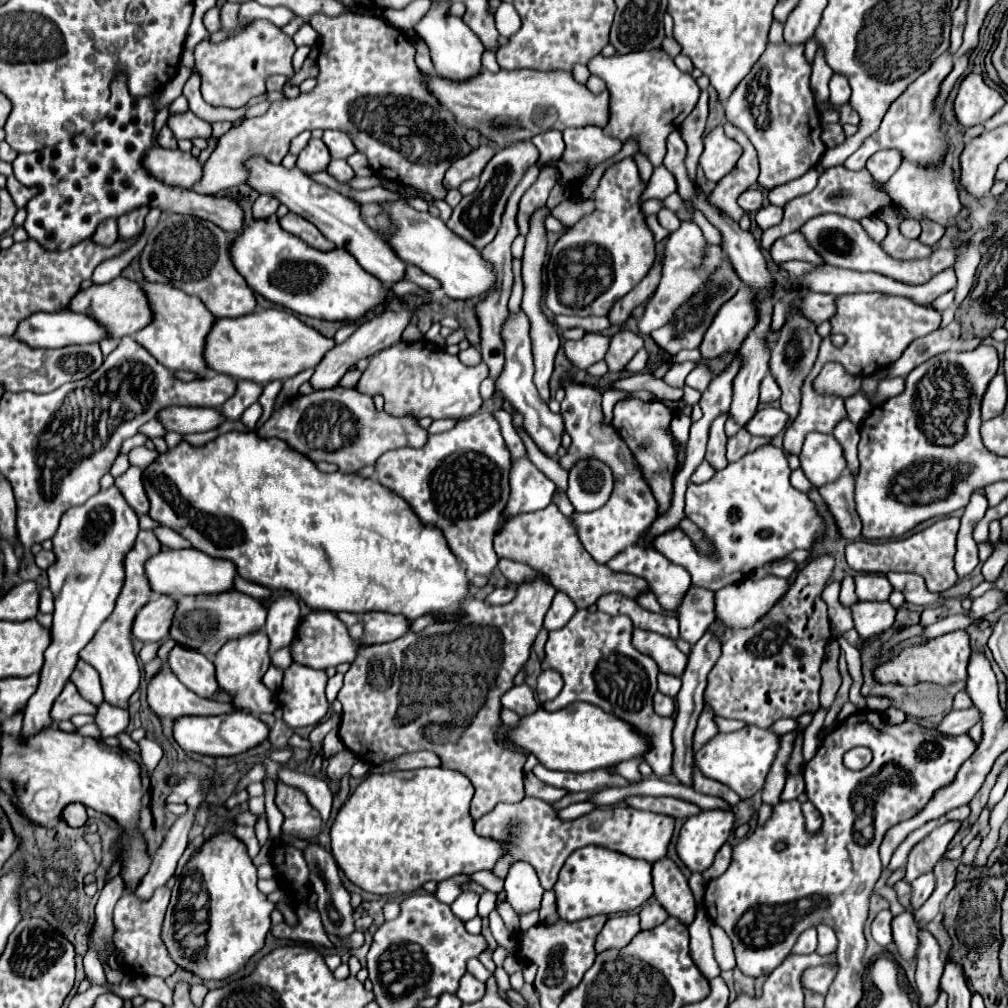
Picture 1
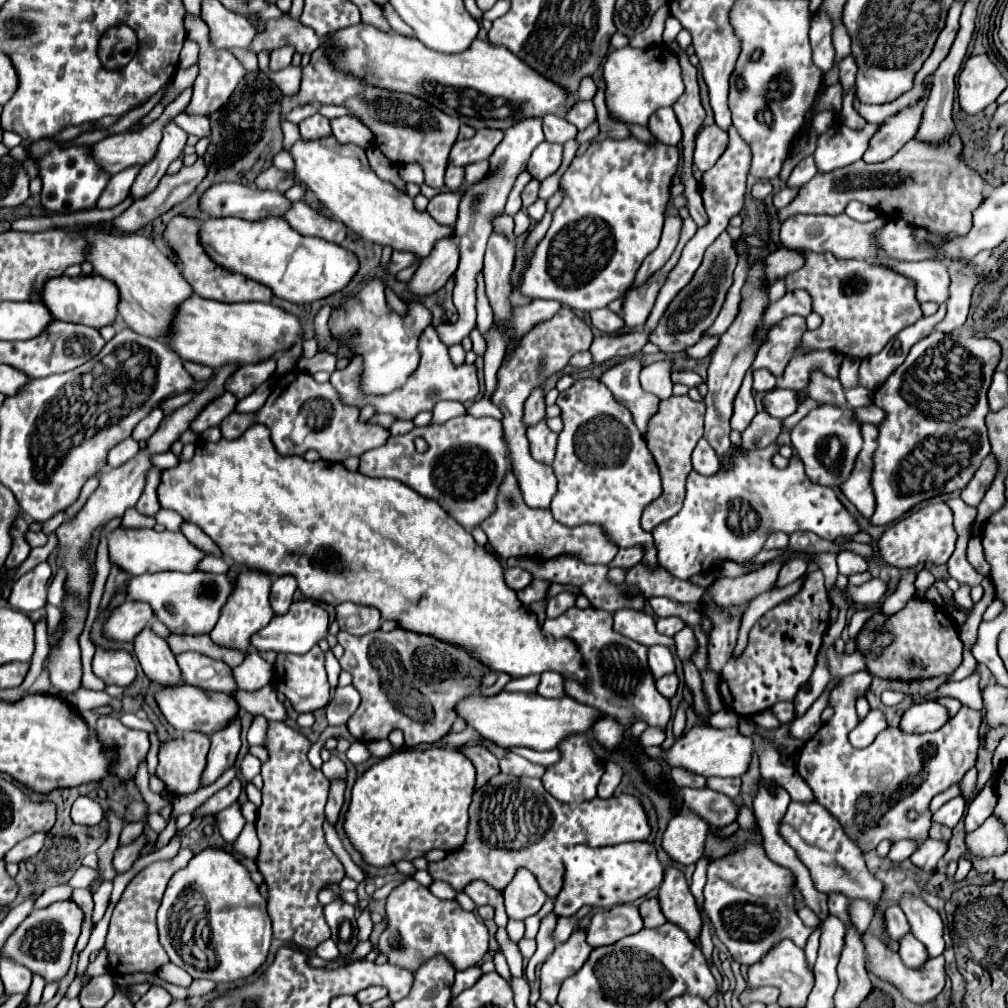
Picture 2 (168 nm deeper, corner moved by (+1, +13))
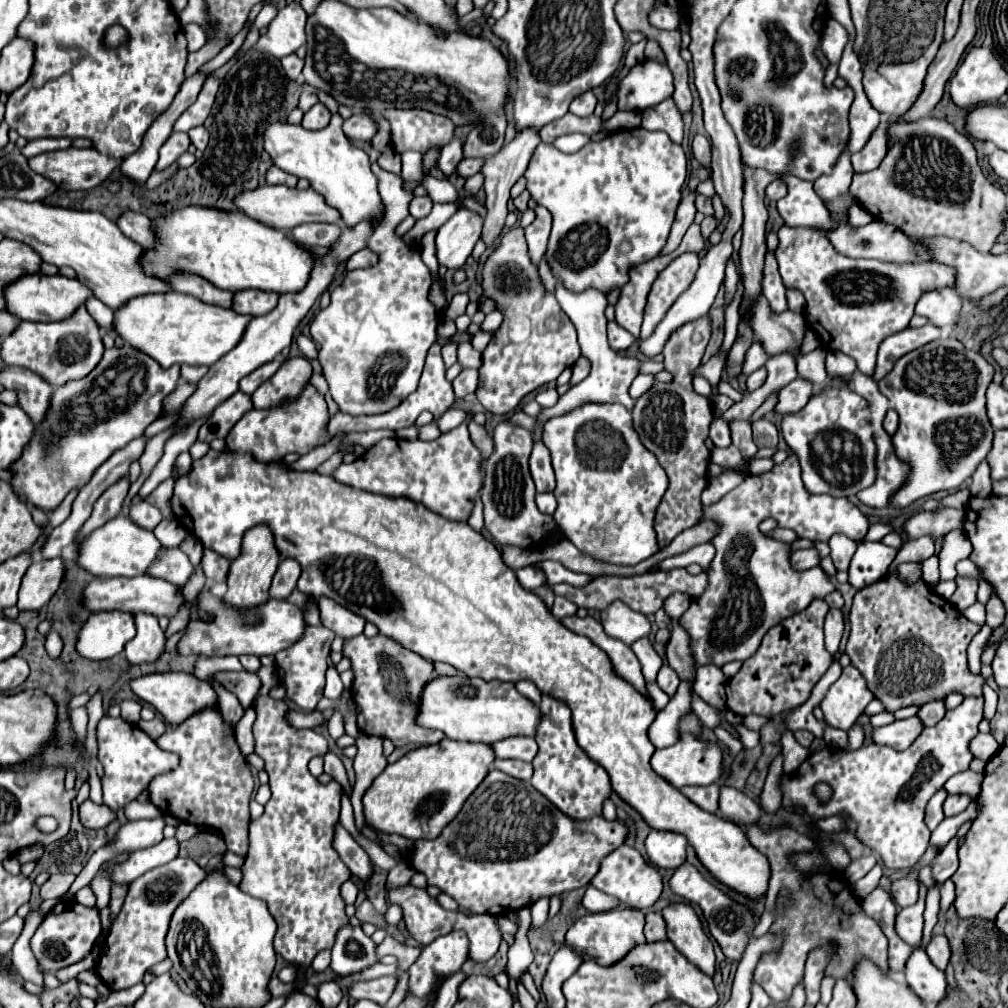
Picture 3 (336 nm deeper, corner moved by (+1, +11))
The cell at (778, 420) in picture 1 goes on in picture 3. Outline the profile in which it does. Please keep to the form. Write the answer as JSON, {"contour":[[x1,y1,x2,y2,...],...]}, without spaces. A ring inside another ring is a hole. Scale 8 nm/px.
{"contour":[[802,379,792,381,778,393,778,403,776,403,774,411,780,417,784,417,788,413,798,413,810,401,812,391,814,391,814,385,810,385,808,381,802,381]]}

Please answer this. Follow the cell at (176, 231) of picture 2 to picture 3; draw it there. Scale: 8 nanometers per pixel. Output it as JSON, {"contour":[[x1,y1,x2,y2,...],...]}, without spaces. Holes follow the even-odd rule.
{"contour":[[244,289,244,291,236,291,232,297,232,309,236,313,242,315,266,315,268,311,272,311,278,303,278,295,276,293,268,293,268,291,258,291,258,289]]}

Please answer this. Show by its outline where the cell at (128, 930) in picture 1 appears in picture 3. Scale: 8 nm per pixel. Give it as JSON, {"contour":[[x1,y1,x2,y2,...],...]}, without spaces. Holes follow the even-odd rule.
{"contour":[[176,857,166,865,150,869,130,883,124,905,112,923,96,965,96,973,112,991,120,991,140,983,144,973,152,965,166,959,164,937,170,917,178,903,182,903,184,897,204,879,204,873,206,871,200,869,192,859]]}

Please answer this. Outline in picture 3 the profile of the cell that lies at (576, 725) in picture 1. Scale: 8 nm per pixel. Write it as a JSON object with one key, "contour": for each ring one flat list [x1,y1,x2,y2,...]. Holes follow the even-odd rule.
{"contour":[[466,675,436,677,430,681,424,689,418,715,420,725,440,729,448,739,480,743,496,743,508,737,536,737,536,721,540,721,540,707,524,699,514,685]]}

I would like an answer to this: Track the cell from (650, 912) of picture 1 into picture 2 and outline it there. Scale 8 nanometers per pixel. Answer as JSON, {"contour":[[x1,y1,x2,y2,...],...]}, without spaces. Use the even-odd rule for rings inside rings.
{"contour":[[644,899,640,903,640,915,644,919,644,927,660,927,666,923,666,917,660,911,658,899]]}

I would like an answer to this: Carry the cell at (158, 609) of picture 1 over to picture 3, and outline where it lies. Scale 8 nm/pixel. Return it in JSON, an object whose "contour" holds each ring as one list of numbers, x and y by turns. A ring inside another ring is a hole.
{"contour":[[98,611,80,627,76,649,88,659,110,659,124,651,124,645,134,637,136,625,132,613]]}

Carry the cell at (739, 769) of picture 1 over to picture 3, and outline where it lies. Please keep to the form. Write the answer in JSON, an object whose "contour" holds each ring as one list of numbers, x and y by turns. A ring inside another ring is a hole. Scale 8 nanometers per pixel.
{"contour":[[690,737,680,739,676,745,658,749,652,755,652,769,664,777,668,783,672,783,676,789,684,785,710,785,718,783,724,775,724,747,720,743,710,743,702,737]]}

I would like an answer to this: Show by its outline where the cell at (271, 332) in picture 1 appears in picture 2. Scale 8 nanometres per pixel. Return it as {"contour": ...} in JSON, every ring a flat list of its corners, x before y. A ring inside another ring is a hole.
{"contour":[[192,293,176,307,170,333,164,341,180,359,218,369,226,363,256,363,274,353,284,353,300,337,300,331,294,315,270,303,220,303]]}

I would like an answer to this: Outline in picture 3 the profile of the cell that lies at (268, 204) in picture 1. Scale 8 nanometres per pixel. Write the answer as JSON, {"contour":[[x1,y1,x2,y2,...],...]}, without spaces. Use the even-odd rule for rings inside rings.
{"contour":[[272,165,266,173,266,183,272,183,272,185,288,185,288,187,296,187,298,179,294,175,288,175,284,173,282,169,278,169,276,165]]}

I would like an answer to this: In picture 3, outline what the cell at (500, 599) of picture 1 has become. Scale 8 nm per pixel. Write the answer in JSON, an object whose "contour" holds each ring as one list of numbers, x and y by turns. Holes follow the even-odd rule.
{"contour":[[522,567,516,571,516,577,520,581,520,585,526,589,526,591,534,591,536,587,544,585,544,573,536,567]]}

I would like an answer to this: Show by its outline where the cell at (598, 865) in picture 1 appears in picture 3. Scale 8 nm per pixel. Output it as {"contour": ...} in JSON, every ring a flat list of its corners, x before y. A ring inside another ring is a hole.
{"contour":[[622,845,616,851,612,851,608,857,604,857,604,861,600,863,600,869,594,875,594,879,590,881,590,885,596,887,596,889,600,889,600,891,604,891,606,895,616,897,622,905,636,907,636,909,648,909,648,907,652,907,654,901,662,893,662,877,658,873,656,865,652,865,650,861,646,861,630,845]]}

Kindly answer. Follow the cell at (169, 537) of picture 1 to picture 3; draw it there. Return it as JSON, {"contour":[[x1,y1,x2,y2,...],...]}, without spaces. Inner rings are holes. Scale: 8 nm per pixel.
{"contour":[[204,549,204,557,202,557,202,571,206,578,207,583,215,583,206,587,216,597,223,597,228,589,227,586,227,574,228,567,230,567,230,559,218,555,216,551,210,551,210,549]]}

